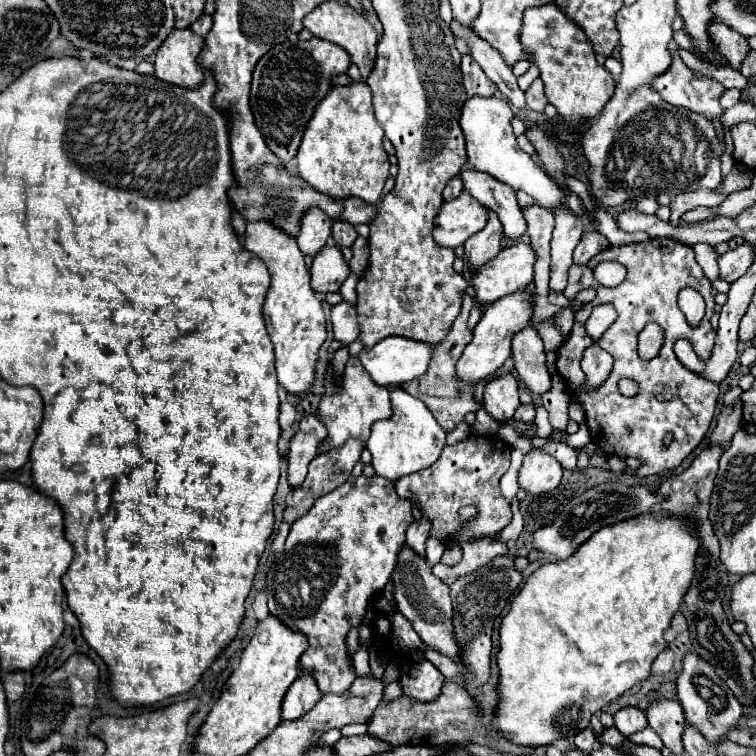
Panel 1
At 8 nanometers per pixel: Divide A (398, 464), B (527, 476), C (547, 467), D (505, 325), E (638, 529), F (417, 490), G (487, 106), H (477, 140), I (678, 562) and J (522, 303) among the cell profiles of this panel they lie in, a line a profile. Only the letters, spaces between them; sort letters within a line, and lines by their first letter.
A
B C
D J
E I
F
G H

